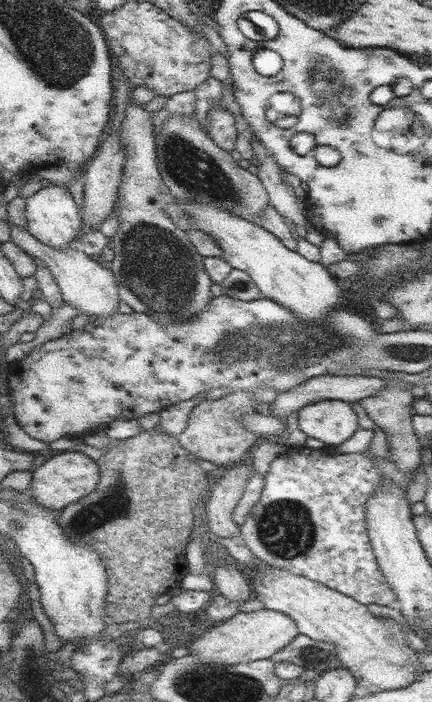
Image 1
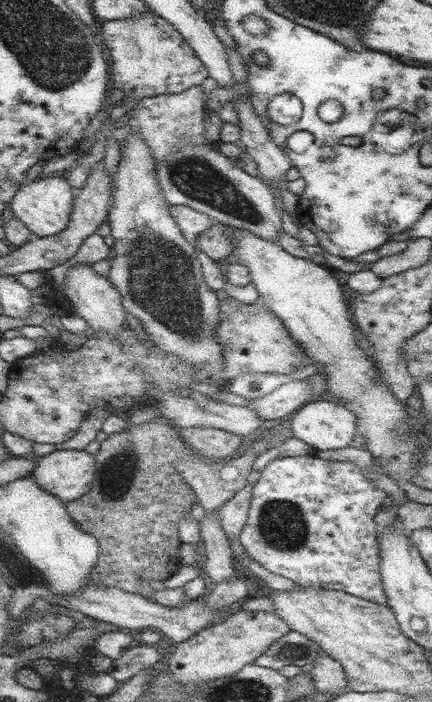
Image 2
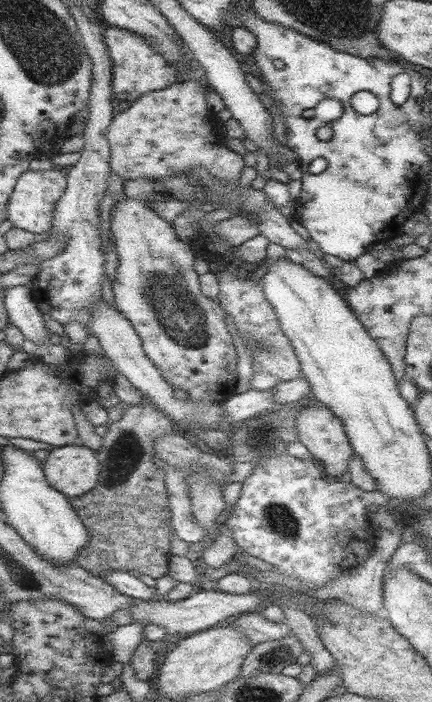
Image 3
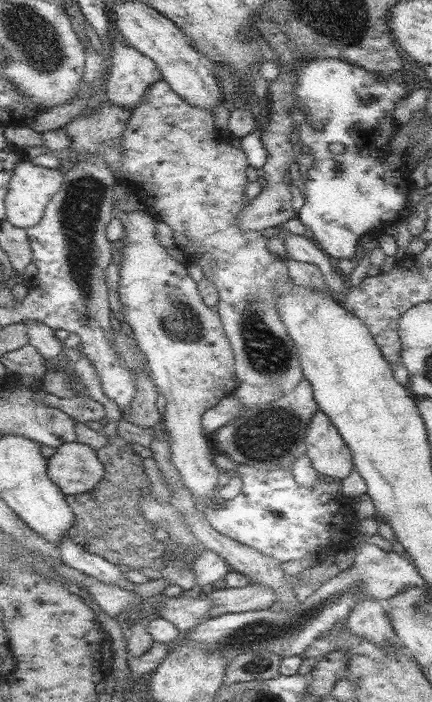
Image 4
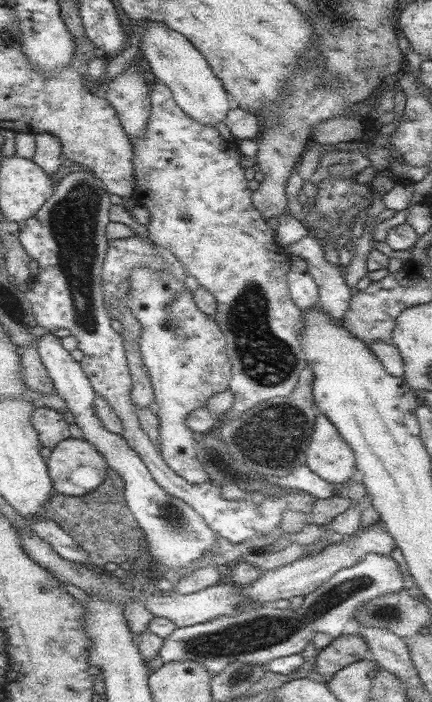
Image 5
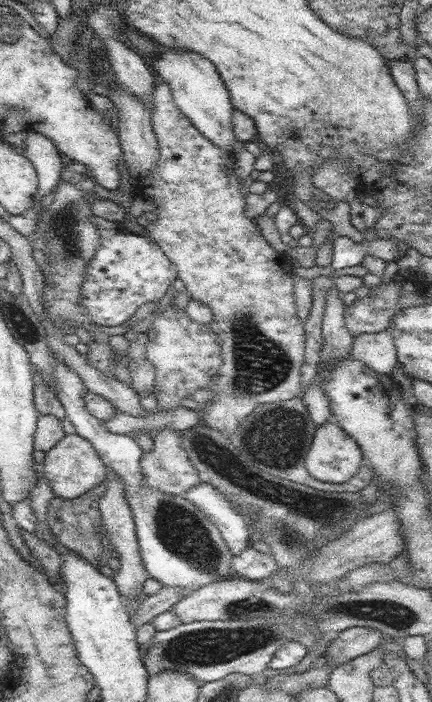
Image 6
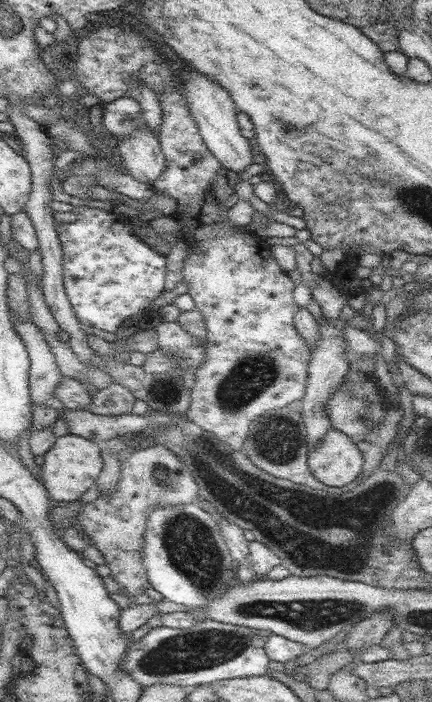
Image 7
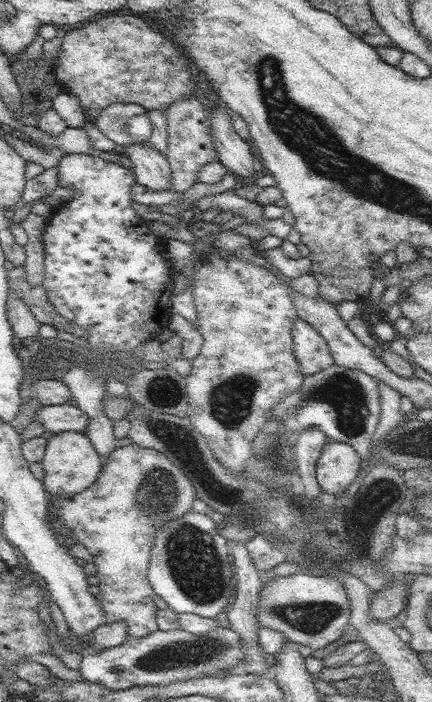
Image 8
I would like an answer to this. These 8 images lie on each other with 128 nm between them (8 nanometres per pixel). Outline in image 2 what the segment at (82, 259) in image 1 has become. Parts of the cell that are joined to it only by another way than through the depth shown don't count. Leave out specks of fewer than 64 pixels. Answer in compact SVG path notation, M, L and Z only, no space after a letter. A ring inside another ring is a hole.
M73 265L65 274L63 297L70 302L69 311L84 318L94 331L104 331L119 337L121 328L126 324L126 312L121 303L121 294L106 275L100 275L92 265Z

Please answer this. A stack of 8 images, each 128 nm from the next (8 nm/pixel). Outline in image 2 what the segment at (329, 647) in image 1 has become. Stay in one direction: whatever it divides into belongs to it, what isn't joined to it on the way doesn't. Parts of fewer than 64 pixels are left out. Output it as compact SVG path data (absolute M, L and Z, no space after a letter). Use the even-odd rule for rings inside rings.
M291 630L269 646L266 652L255 658L254 663L278 670L289 664L301 667L305 664L314 664L318 657L319 644L311 641L307 636Z

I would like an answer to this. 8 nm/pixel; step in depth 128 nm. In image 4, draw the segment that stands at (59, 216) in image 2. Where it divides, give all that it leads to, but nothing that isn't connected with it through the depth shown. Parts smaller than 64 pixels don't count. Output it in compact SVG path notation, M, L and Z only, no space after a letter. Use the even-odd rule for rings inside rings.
M23 160L16 165L8 185L5 198L6 219L18 228L30 228L36 226L42 217L46 205L58 192L63 183L64 169L52 169L38 166L30 160Z

